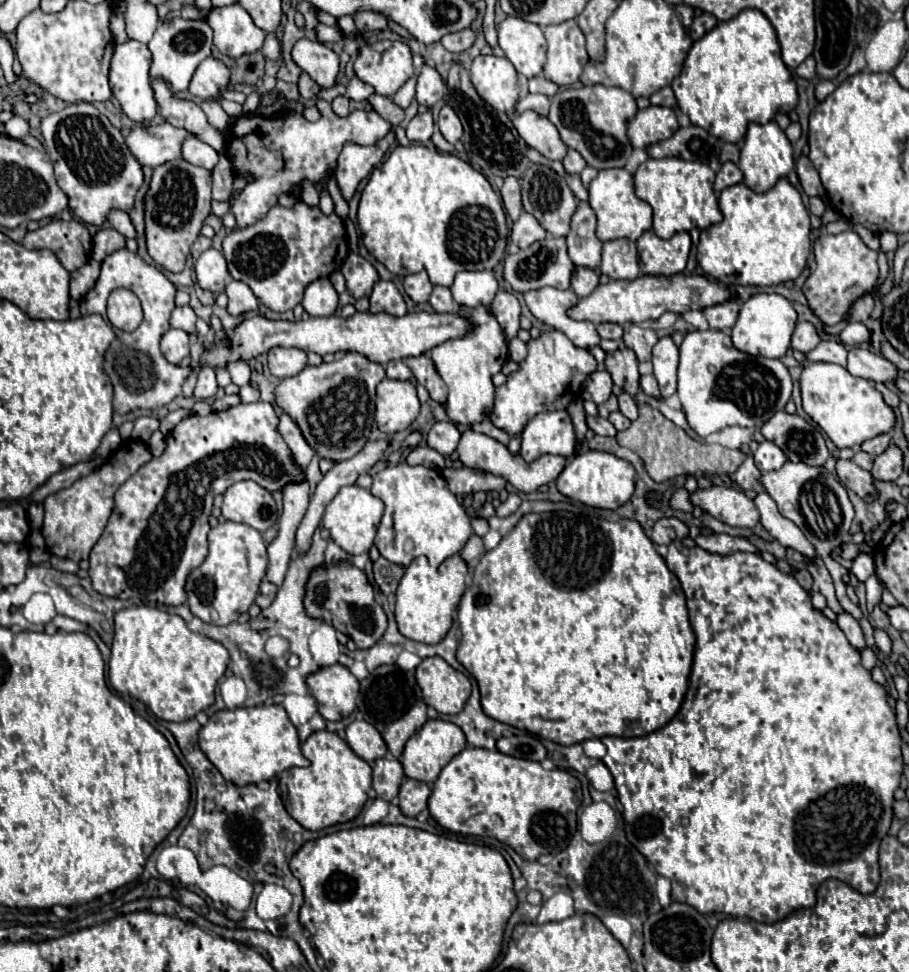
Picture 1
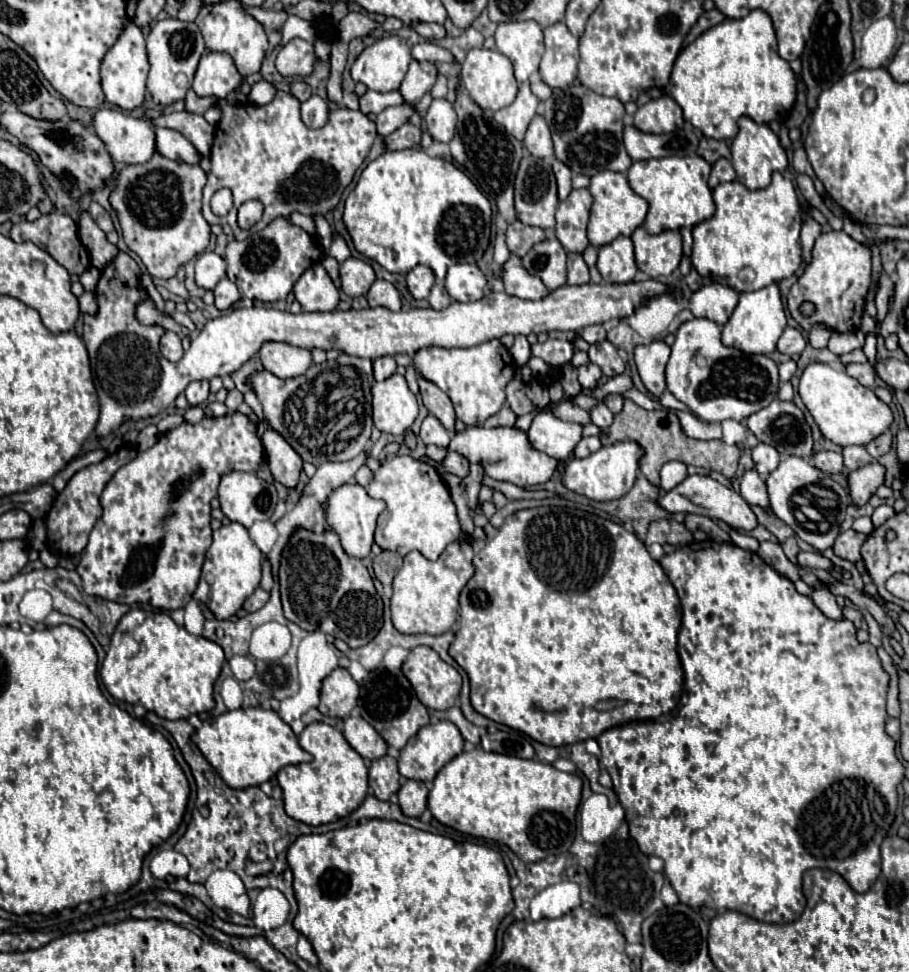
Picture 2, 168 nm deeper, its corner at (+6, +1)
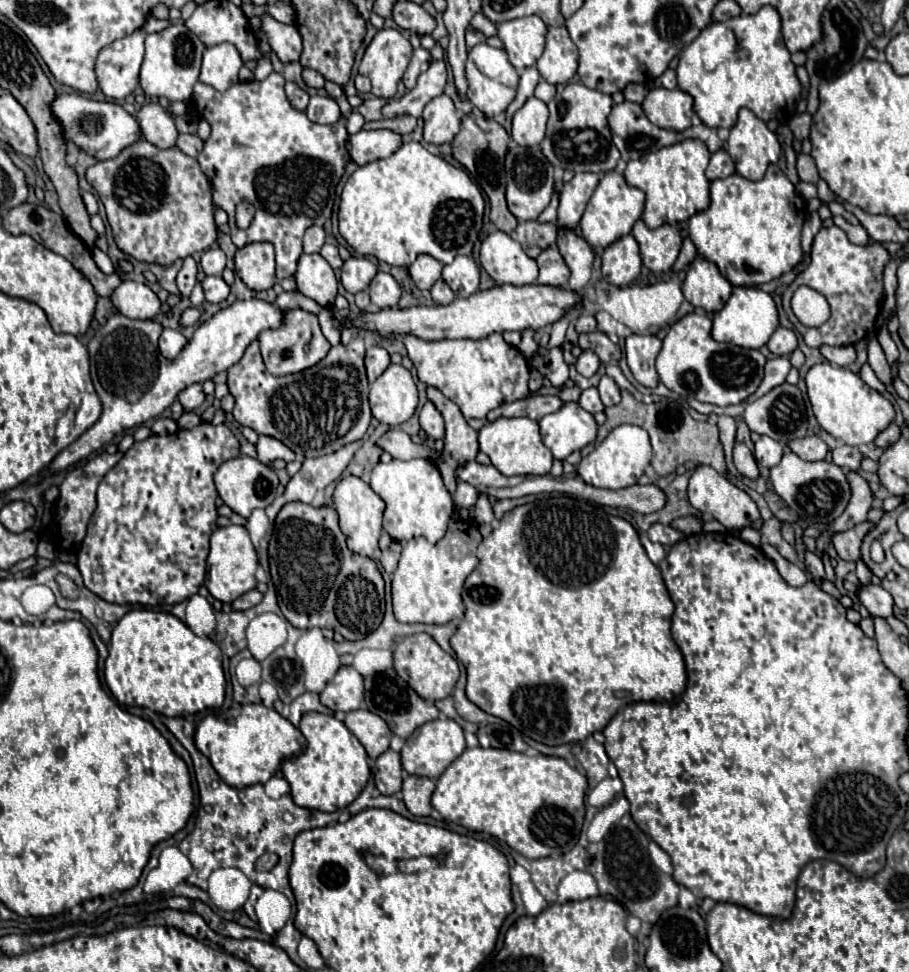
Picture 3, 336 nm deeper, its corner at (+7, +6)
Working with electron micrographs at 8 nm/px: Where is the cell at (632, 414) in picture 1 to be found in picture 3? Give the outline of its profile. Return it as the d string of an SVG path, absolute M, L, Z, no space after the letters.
M601 376L597 390L599 390L601 402L603 402L605 406L613 406L613 404L617 404L617 402L621 400L619 388L617 388L617 384L613 382L613 378L609 378L609 376Z

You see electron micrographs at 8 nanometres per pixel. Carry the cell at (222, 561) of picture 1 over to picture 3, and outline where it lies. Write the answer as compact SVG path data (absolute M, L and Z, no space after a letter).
M229 524L225 528L217 528L211 536L211 552L207 558L207 580L205 586L213 594L213 598L221 602L233 602L237 596L255 588L257 578L257 552L249 538L249 532L243 526Z

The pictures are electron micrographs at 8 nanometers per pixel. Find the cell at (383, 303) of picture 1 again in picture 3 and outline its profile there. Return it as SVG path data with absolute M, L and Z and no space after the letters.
M377 272L377 276L369 286L369 294L371 294L371 302L377 308L393 308L401 298L401 286L391 274Z

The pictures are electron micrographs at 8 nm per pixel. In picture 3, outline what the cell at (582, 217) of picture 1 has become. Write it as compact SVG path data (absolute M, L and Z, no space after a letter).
M583 172L575 174L569 184L565 184L561 196L559 196L559 220L557 224L563 228L575 228L585 212L585 206L599 182L599 174Z

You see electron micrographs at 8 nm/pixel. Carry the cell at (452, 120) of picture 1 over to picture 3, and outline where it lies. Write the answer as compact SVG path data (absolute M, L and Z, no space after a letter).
M445 94L433 98L423 108L423 122L425 122L423 138L435 146L449 144L461 128L461 120L457 116L457 110L455 110L451 98Z

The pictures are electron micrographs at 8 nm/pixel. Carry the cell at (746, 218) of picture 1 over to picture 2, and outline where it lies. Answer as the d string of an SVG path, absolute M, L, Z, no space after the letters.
M774 173L772 183L758 191L748 191L738 181L722 183L714 189L714 203L714 217L692 229L694 251L690 259L702 277L722 277L742 293L788 279L798 271L802 265L802 211L790 179Z

